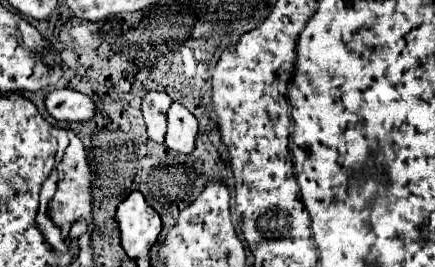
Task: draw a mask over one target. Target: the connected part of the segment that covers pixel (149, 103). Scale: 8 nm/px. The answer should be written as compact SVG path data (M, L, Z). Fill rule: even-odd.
M147 92L141 104L141 114L147 126L147 134L153 142L165 142L165 110L173 100L165 92Z

